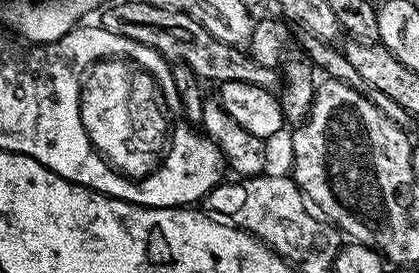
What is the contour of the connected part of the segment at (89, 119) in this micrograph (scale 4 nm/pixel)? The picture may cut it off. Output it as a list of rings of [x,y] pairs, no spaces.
[[[101,58],[100,62],[88,68],[80,88],[80,116],[82,125],[90,137],[92,146],[120,172],[129,179],[143,179],[155,171],[166,150],[166,140],[170,135],[170,122],[164,116],[160,104],[160,87],[152,80],[148,71],[127,63],[124,59]]]

